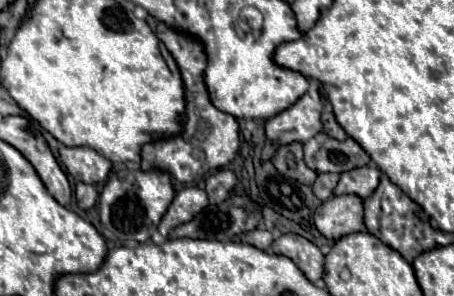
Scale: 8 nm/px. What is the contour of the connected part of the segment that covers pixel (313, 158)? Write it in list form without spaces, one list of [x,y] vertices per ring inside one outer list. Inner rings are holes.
[[[316,134],[304,142],[304,162],[316,172],[348,172],[370,164],[370,156],[352,140],[338,142],[328,134]]]

